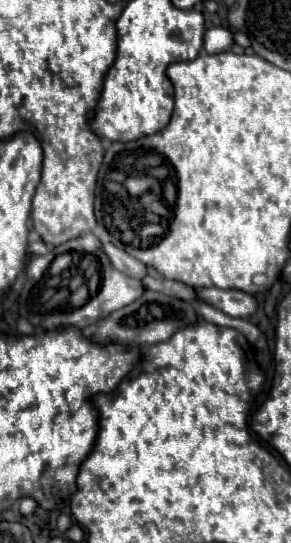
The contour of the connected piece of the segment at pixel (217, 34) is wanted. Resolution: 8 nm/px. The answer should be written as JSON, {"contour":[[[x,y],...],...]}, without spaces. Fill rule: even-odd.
{"contour":[[[209,27],[203,35],[203,47],[207,53],[221,53],[233,45],[233,33],[225,27]]]}

